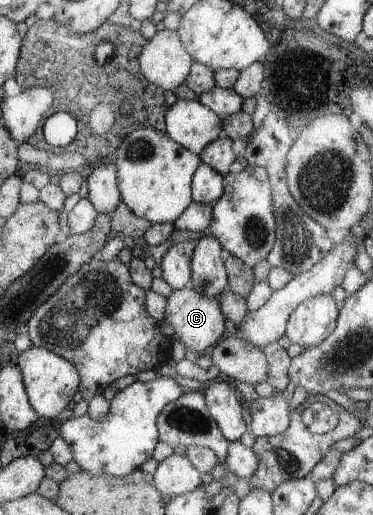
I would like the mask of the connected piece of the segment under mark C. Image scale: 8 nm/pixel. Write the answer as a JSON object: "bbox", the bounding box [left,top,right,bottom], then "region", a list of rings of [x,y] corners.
{"bbox":[165,286,226,352],"region":[[[190,286],[173,290],[172,294],[167,297],[165,322],[174,328],[174,339],[183,342],[185,348],[190,348],[194,352],[204,352],[206,348],[214,346],[226,332],[224,327],[226,318],[218,300],[207,297]]]}

